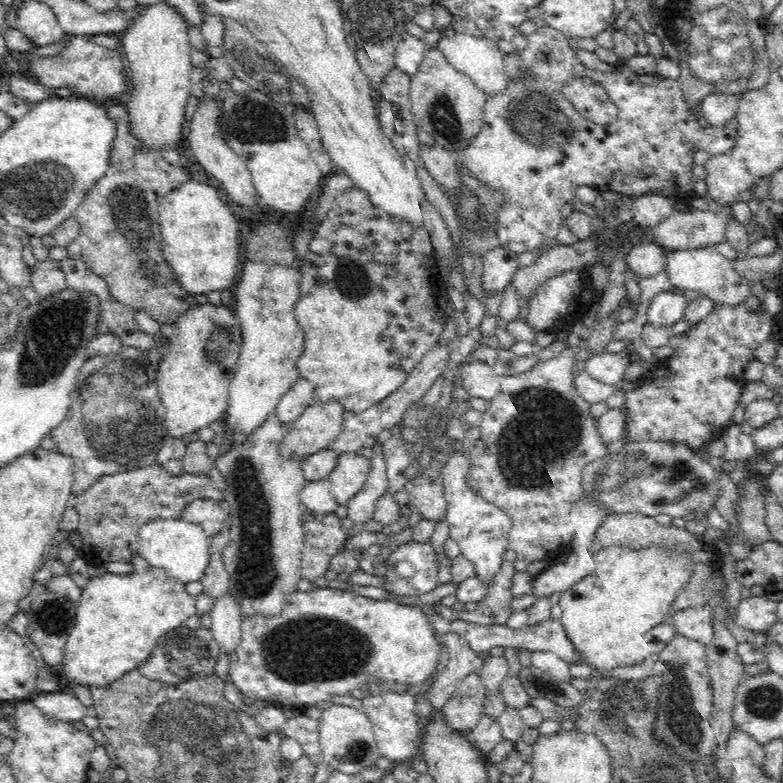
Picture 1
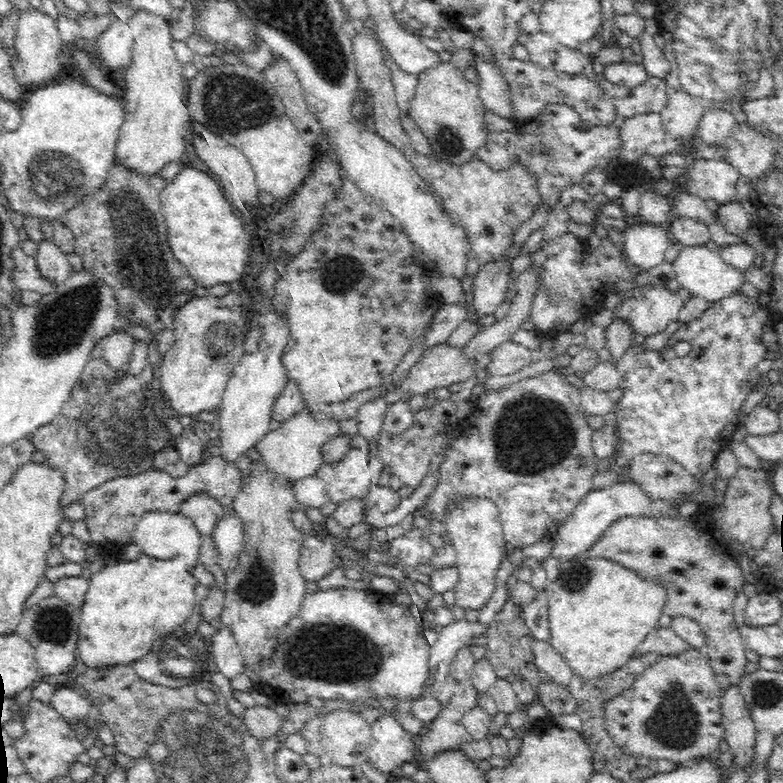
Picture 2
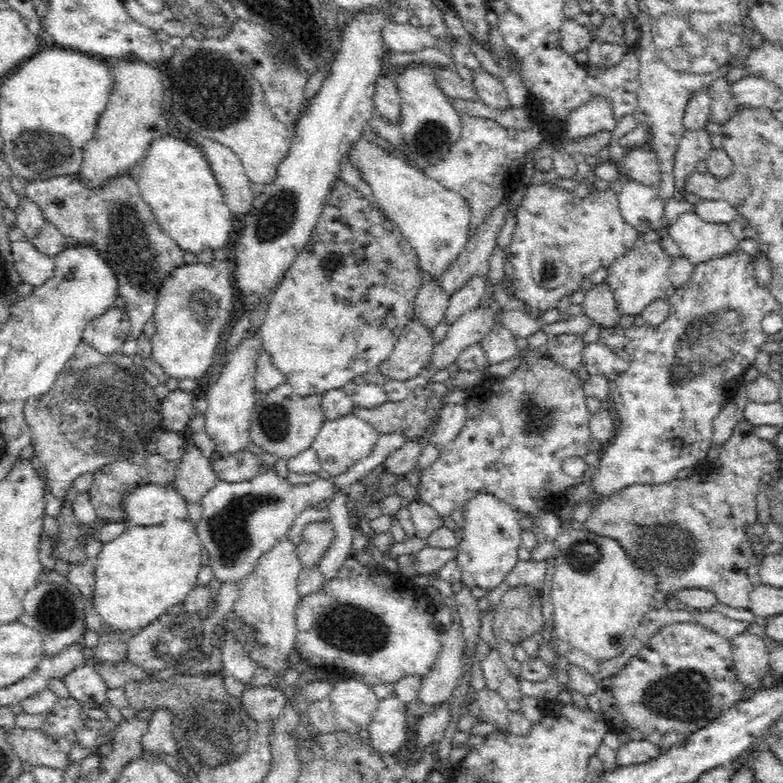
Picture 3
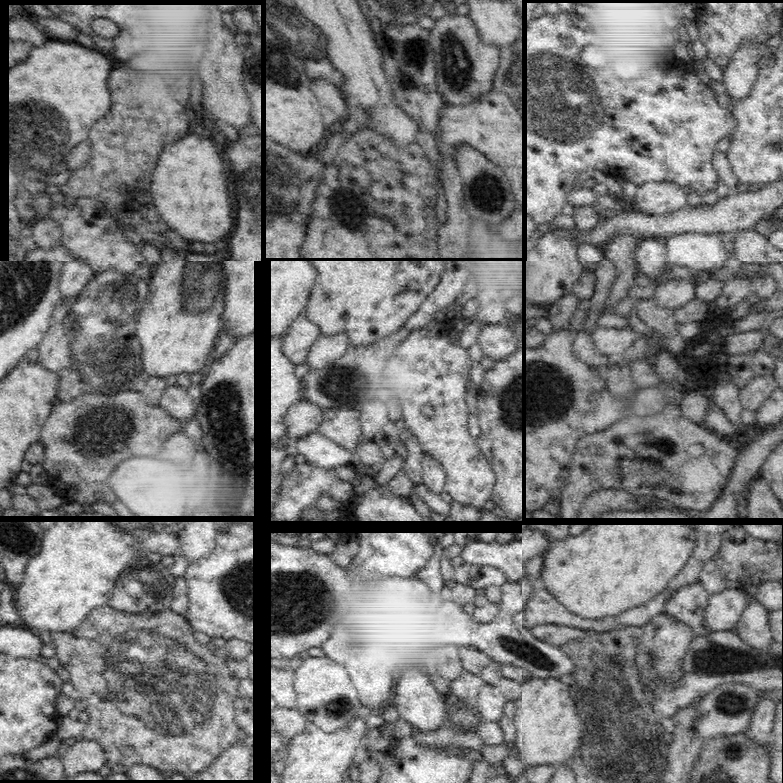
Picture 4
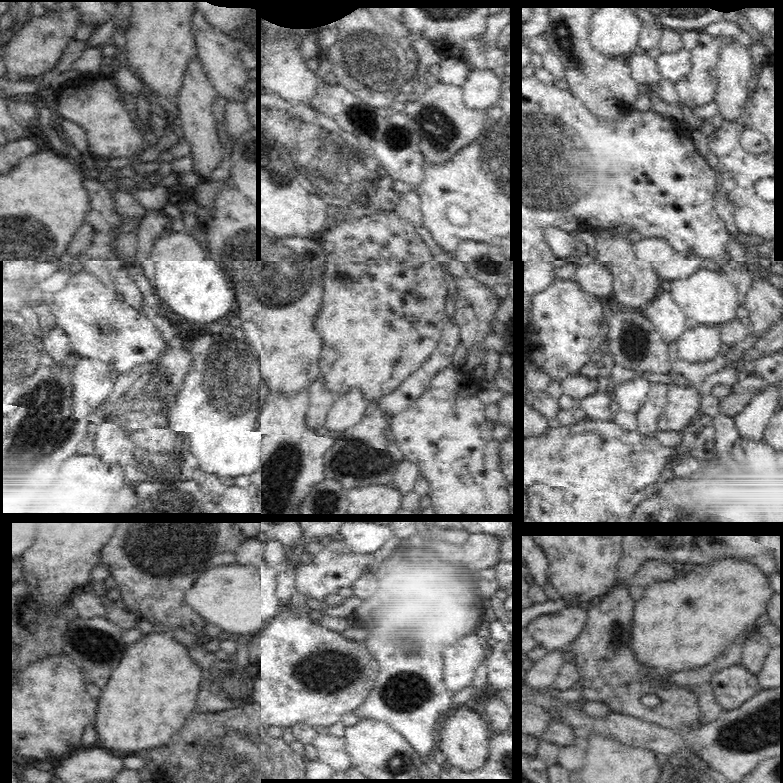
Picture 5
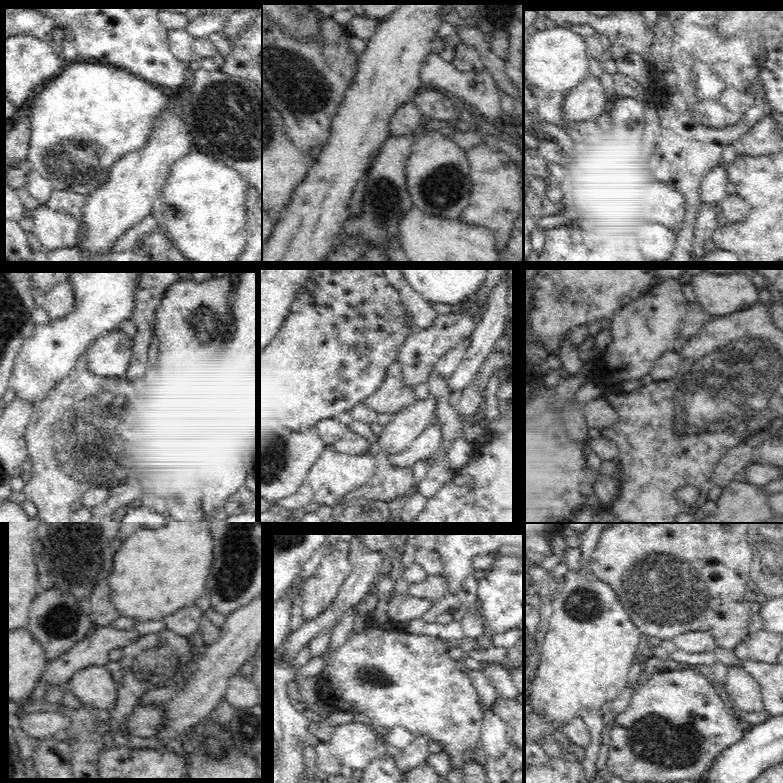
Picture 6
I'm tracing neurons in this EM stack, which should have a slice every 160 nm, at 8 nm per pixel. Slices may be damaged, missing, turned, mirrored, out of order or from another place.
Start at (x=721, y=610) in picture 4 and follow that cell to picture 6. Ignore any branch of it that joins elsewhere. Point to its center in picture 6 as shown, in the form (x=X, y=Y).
(x=782, y=615)

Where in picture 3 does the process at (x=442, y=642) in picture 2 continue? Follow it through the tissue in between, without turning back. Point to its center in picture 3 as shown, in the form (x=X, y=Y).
(x=442, y=678)

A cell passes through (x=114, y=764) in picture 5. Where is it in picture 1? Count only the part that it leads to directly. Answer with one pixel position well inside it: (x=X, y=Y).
(x=67, y=708)

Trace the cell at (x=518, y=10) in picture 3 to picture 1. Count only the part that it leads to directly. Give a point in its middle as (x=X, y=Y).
(x=581, y=10)

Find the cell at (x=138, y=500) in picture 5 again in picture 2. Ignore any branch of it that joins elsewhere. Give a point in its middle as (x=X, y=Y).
(x=112, y=510)

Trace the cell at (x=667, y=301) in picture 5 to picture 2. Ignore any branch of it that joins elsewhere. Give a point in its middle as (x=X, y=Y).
(x=644, y=244)

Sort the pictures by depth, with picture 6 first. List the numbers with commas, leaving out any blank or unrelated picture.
6, 3, 2, 1, 4, 5

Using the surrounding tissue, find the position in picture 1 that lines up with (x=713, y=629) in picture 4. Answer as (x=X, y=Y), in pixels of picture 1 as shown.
(x=732, y=640)

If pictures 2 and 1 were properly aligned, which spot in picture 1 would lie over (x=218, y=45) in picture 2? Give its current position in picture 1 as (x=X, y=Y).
(x=227, y=62)

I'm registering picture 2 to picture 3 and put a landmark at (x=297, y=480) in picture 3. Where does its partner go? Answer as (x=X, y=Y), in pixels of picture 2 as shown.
(x=301, y=511)

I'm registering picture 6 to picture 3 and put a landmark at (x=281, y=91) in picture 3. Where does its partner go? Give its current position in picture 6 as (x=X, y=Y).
(x=303, y=118)

